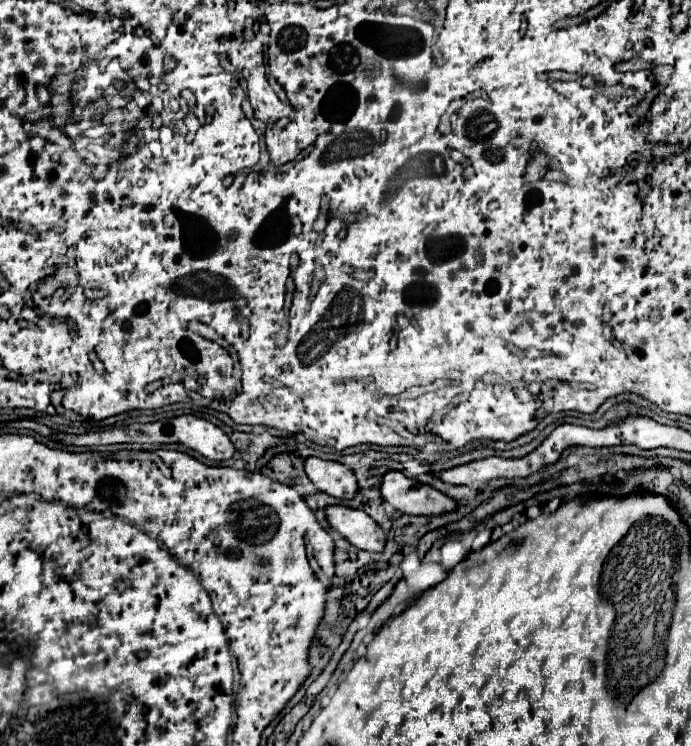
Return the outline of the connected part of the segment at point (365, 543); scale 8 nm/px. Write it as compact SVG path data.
M326 506L324 512L332 530L342 534L352 546L368 552L384 548L384 532L366 512L348 506Z

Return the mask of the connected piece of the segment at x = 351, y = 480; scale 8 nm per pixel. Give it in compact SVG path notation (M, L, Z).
M310 456L310 458L306 458L304 468L306 468L306 476L314 482L314 486L318 490L322 490L330 496L336 496L336 498L344 498L344 500L354 498L354 494L358 490L356 476L344 464Z

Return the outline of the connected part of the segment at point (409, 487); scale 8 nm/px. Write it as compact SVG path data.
M390 470L380 482L382 498L402 514L442 514L456 508L456 502L428 484L406 478L398 470Z

